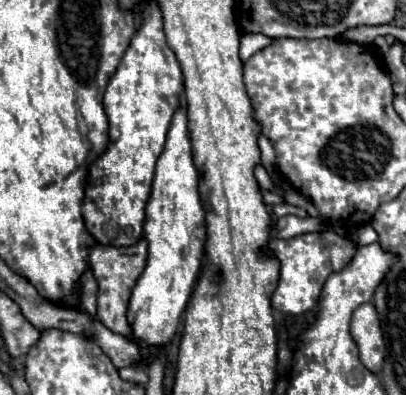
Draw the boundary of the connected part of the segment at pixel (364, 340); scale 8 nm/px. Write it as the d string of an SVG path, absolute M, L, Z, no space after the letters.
M363 304L353 312L351 318L351 336L359 348L359 358L369 372L379 374L385 358L385 342L379 326L379 318L375 306Z

